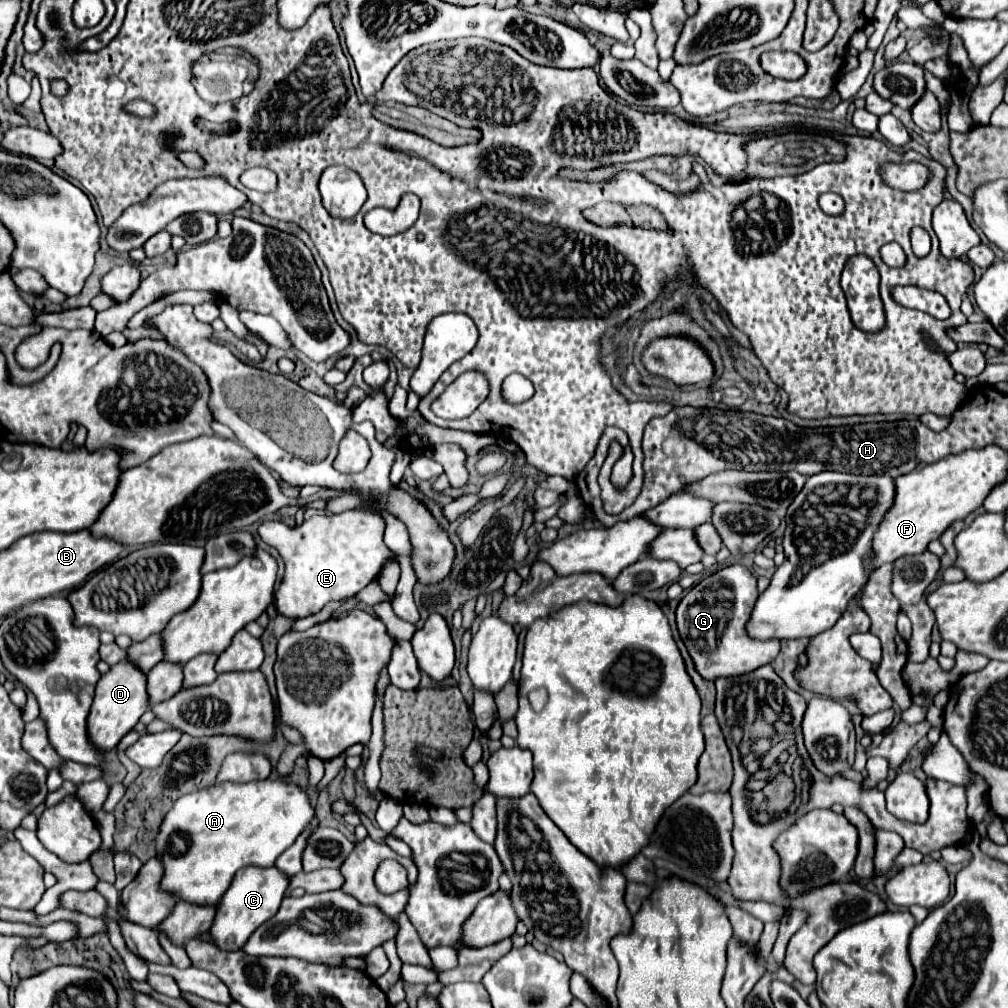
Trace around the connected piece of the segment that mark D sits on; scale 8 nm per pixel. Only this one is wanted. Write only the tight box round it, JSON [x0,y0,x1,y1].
[87,661,149,753]

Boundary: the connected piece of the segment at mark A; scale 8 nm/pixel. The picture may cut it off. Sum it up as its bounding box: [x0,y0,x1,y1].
[155,779,315,905]

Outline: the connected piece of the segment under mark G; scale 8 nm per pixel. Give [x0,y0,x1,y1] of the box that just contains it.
[677,565,779,679]

